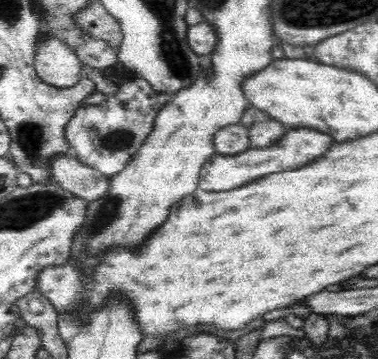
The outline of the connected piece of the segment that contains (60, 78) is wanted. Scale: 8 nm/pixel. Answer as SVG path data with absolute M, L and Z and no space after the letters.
M40 35L34 49L34 68L44 83L60 88L73 87L83 76L82 61L64 40Z

